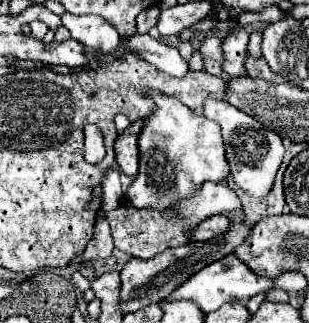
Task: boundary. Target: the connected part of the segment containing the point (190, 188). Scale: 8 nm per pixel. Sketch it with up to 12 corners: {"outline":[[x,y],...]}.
{"outline":[[175,97],[139,135],[135,207],[169,207],[229,175],[219,125]]}

